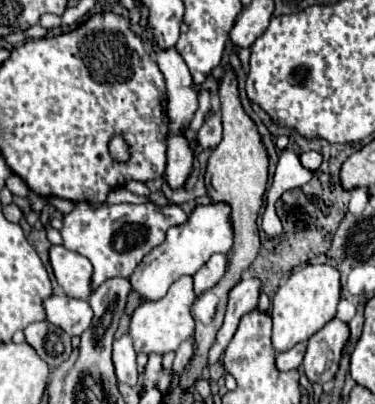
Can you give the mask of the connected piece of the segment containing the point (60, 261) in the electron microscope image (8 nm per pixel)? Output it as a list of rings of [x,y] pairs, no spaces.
[[[54,245],[50,249],[50,263],[58,285],[74,299],[90,299],[92,293],[92,263],[66,247]]]

